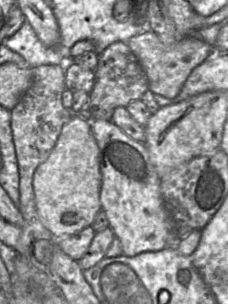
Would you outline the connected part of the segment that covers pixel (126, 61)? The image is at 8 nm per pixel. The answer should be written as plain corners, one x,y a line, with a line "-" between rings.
123,41
112,43
100,54
94,73
95,83
89,93
89,107
94,119
111,121
117,107
126,107
149,90
145,72
130,47

